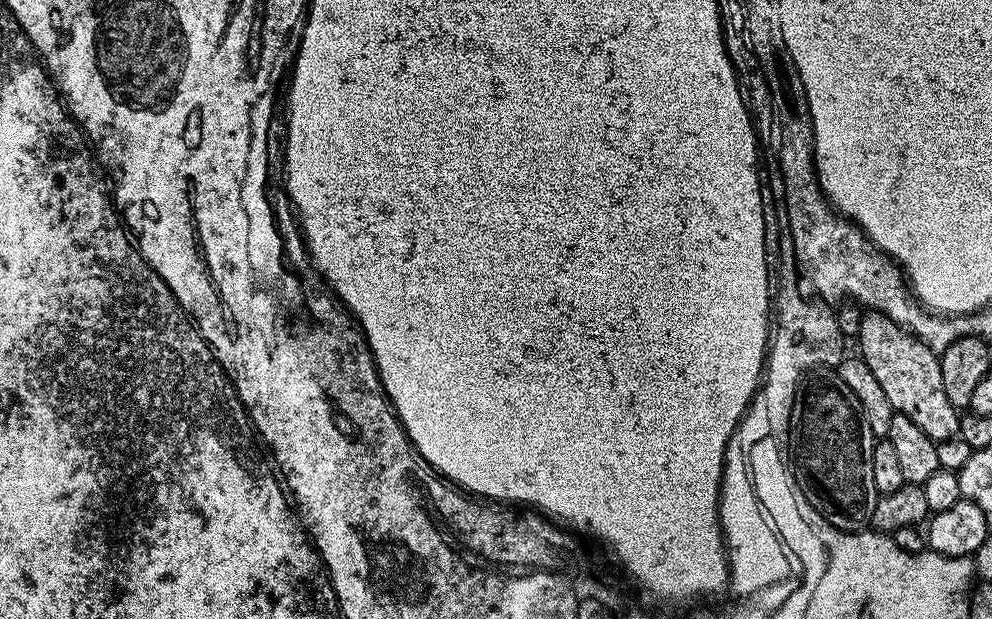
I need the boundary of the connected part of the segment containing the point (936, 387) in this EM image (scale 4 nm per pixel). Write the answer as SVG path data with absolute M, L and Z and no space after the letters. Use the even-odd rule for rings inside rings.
M875 310L863 313L858 342L860 342L858 355L866 362L866 366L870 366L874 378L878 378L893 413L910 418L910 422L914 422L914 426L920 427L922 434L926 434L931 440L937 442L948 440L959 433L961 413L950 402L950 398L946 398L946 390L942 387L940 358L937 353L933 352L931 348L927 348L917 336L913 336L905 328Z

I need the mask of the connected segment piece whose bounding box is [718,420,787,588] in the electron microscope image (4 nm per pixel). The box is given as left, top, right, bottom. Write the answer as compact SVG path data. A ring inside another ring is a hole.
M743 420L731 436L731 442L727 446L727 454L724 459L724 474L720 486L719 518L720 530L724 533L724 547L728 553L728 575L752 574L754 582L750 586L765 588L776 581L784 580L787 569L783 563L774 562L772 554L777 553L775 547L775 532L769 531L769 523L766 522L766 514L756 496L754 484L748 467L750 451L757 443L754 436L748 438L740 436L746 434ZM740 456L740 458L738 458ZM738 460L743 460L742 470L738 470Z

